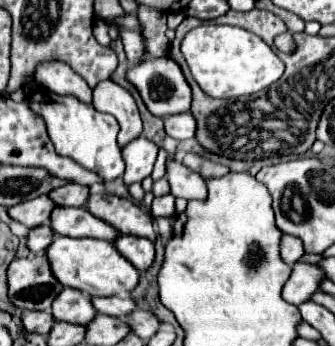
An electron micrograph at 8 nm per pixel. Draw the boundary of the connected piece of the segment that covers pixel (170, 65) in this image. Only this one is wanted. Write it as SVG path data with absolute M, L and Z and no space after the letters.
M158 57L158 59L144 59L140 65L134 65L128 71L128 79L138 87L146 107L158 115L158 117L166 117L166 115L174 115L174 113L184 113L190 109L192 103L192 89L180 69L180 65L172 59L172 57Z

